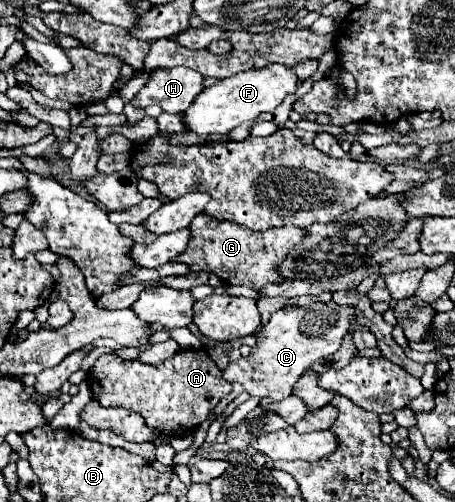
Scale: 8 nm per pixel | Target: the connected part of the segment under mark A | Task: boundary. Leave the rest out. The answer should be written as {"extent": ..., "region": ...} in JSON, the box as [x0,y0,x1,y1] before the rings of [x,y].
{"extent":[88,350,232,436],"region":[[[178,350],[174,356],[164,360],[160,366],[150,366],[140,360],[122,360],[116,354],[102,354],[96,364],[88,370],[88,384],[92,396],[102,406],[120,406],[138,412],[146,426],[160,432],[162,436],[186,436],[186,432],[196,430],[214,410],[214,406],[232,392],[232,384],[222,380],[220,368],[208,356],[206,350]]]}

